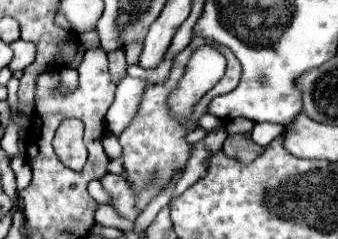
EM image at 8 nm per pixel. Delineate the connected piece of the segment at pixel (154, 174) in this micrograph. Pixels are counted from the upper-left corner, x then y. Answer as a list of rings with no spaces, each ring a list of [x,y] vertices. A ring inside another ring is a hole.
[[[194,37],[190,45],[188,45],[182,53],[178,53],[178,55],[174,57],[174,65],[172,65],[172,69],[170,69],[168,79],[166,79],[162,85],[150,85],[150,87],[146,89],[144,99],[142,99],[142,103],[140,103],[140,109],[138,109],[136,117],[132,119],[130,127],[120,135],[120,145],[124,147],[124,155],[122,155],[124,173],[126,173],[128,183],[130,183],[132,189],[136,191],[136,207],[138,207],[138,211],[144,211],[144,207],[172,181],[174,173],[176,173],[176,171],[182,171],[182,169],[186,167],[188,155],[190,155],[190,151],[192,151],[192,145],[186,141],[186,135],[188,135],[192,129],[198,127],[198,119],[206,113],[208,103],[210,103],[216,95],[224,95],[224,93],[232,91],[232,89],[238,85],[238,81],[240,81],[242,69],[240,69],[238,59],[234,57],[234,53],[232,53],[228,47],[216,43],[216,49],[220,49],[220,51],[226,55],[226,59],[228,59],[226,75],[224,75],[224,77],[220,79],[220,83],[218,83],[212,91],[208,91],[208,93],[204,95],[204,99],[196,105],[196,111],[192,113],[192,119],[188,121],[188,127],[180,127],[178,123],[172,123],[172,115],[168,115],[168,107],[164,107],[164,101],[166,101],[166,97],[168,97],[168,91],[172,91],[172,87],[176,87],[176,83],[178,83],[180,75],[184,73],[184,67],[186,67],[186,63],[188,63],[192,51],[201,45],[211,44],[211,42],[214,41],[202,37]]]

